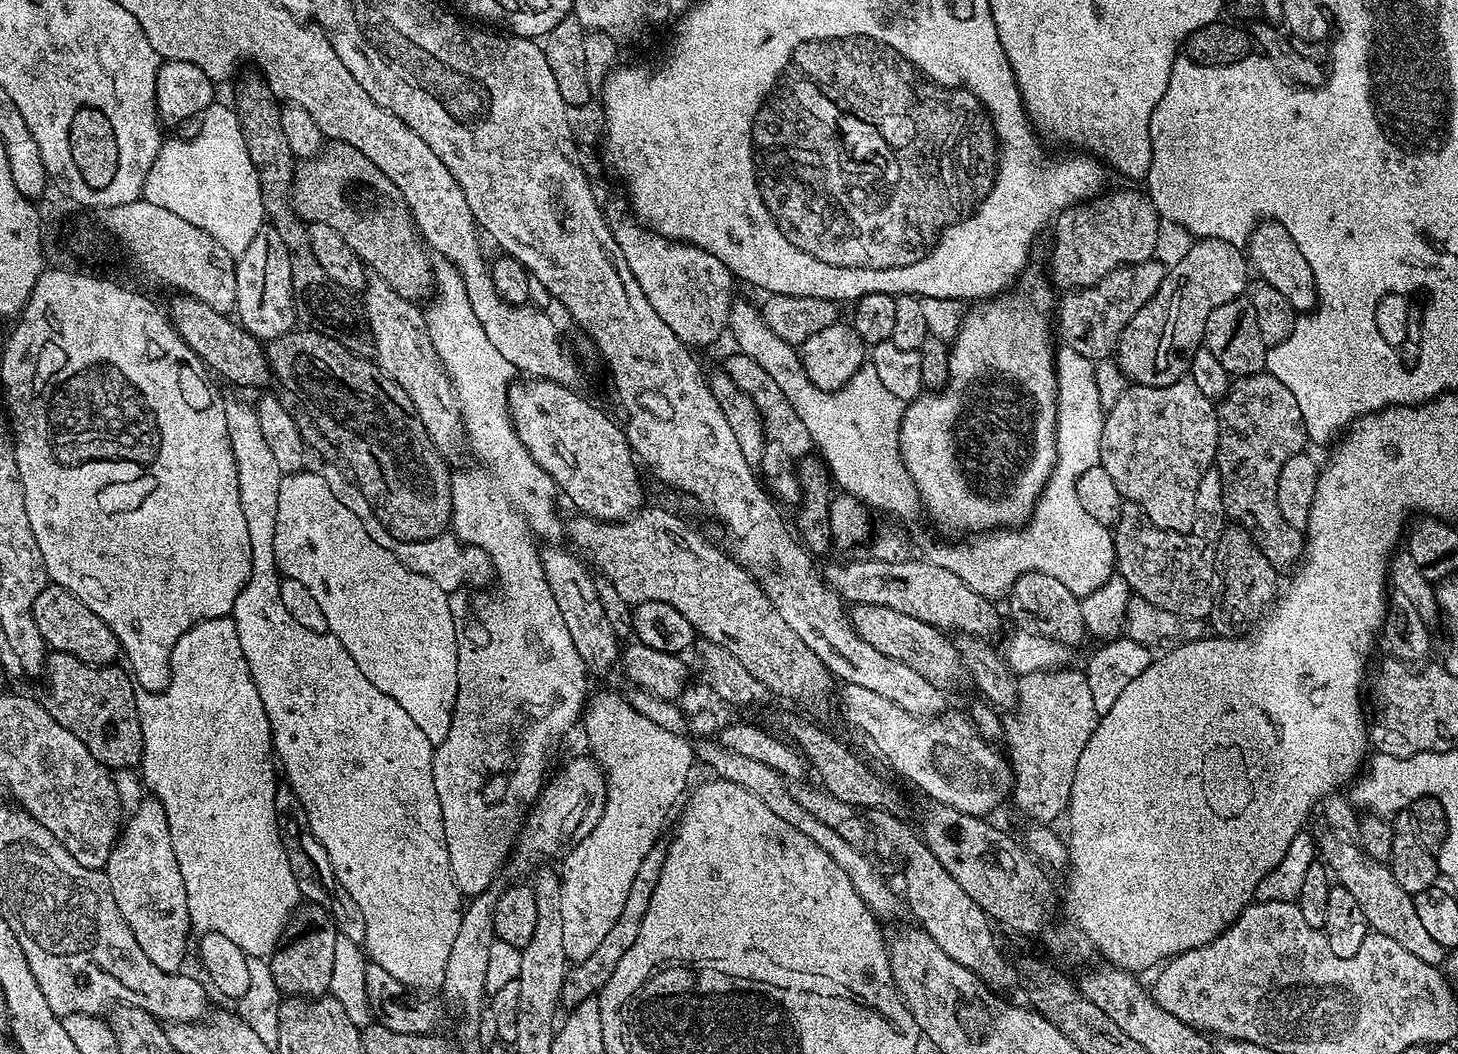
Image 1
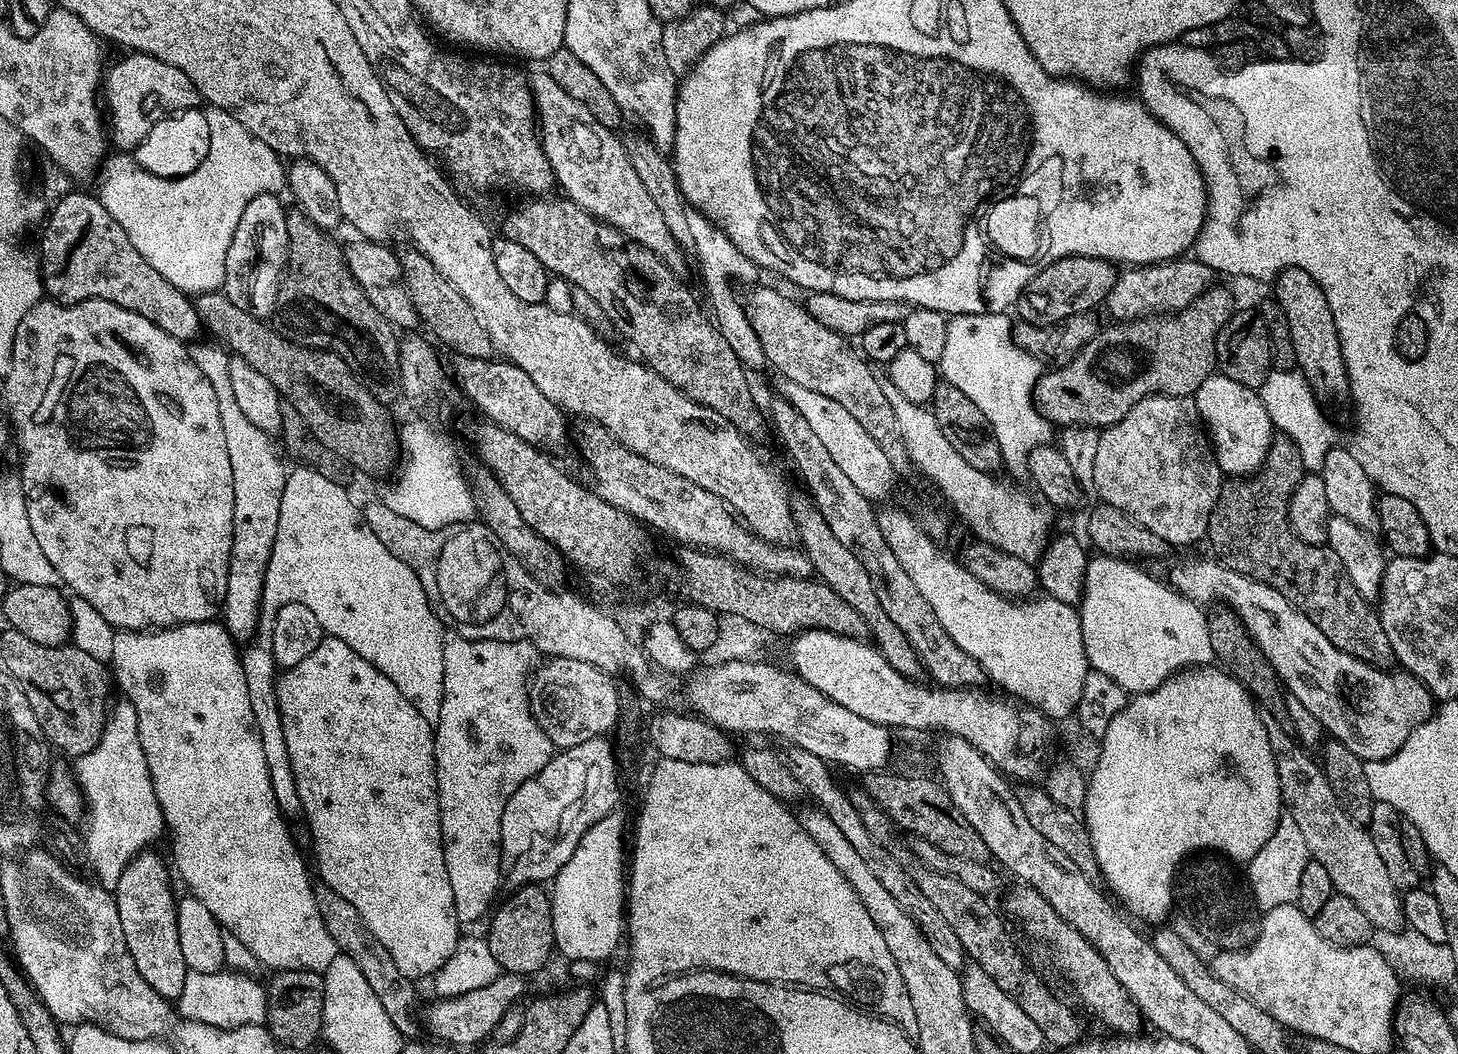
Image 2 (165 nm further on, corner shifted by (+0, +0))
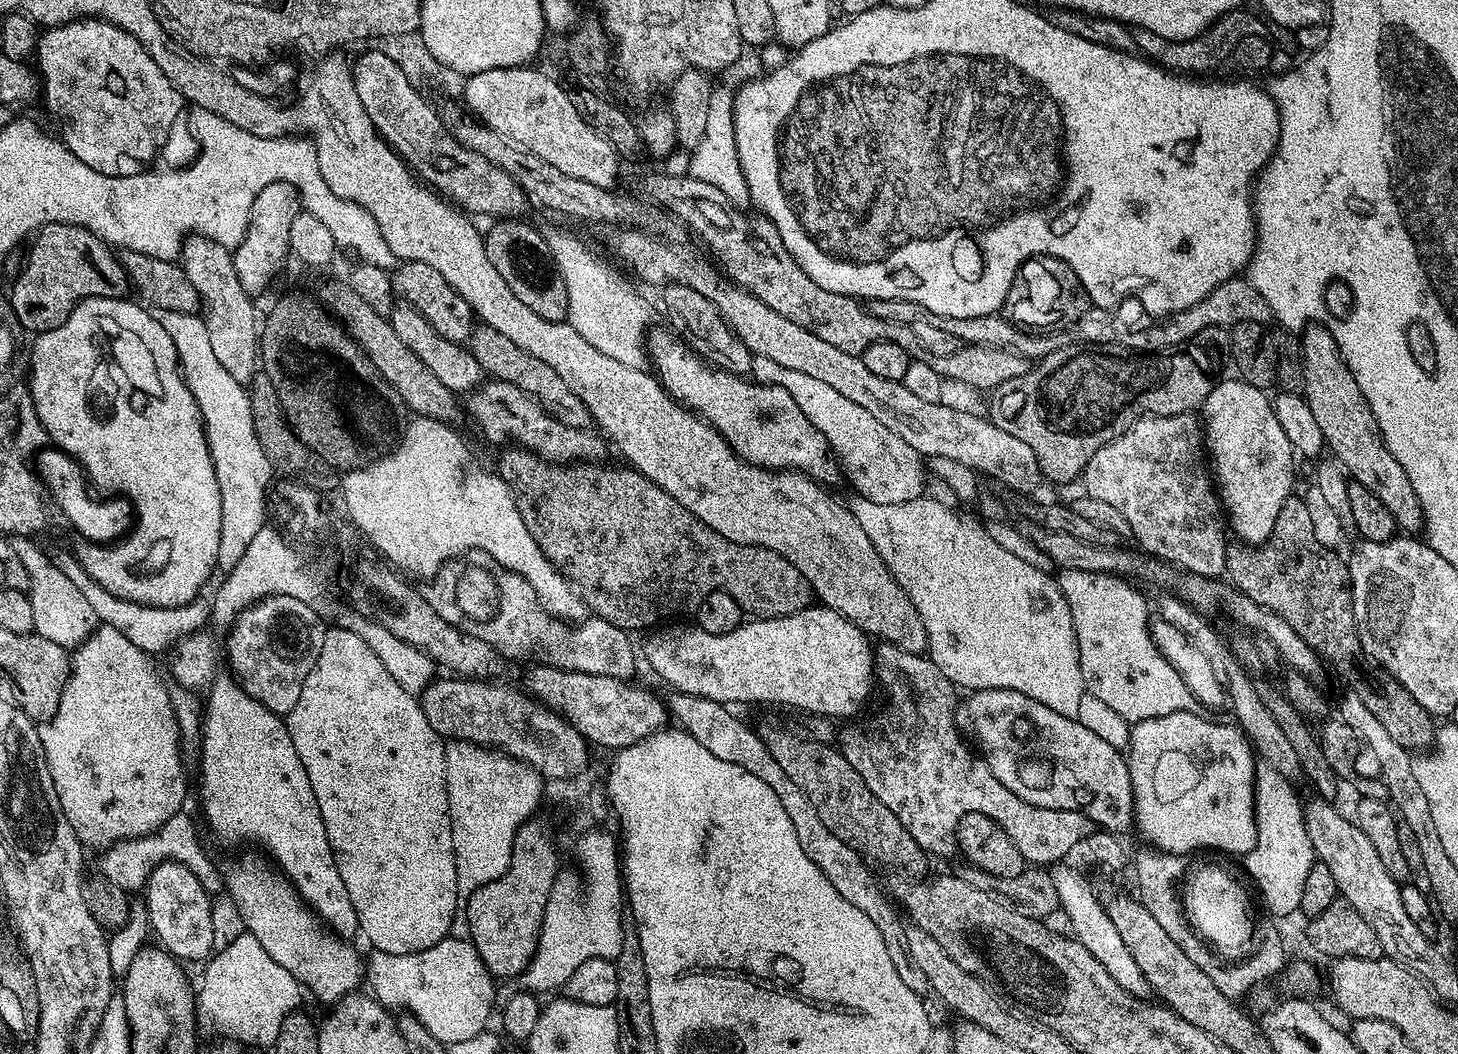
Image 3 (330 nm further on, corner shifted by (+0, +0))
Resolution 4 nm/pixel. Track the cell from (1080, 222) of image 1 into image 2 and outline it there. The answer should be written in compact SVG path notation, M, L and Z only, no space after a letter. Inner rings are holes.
M1088 256L1062 258L1042 269L1024 287L1018 301L1019 319L1026 324L1057 324L1079 312L1092 312L1107 301L1117 275L1117 265L1111 260L1091 260Z

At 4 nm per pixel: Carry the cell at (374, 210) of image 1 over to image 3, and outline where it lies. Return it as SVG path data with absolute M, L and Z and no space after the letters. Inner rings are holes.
M480 322L473 327L472 335L466 341L466 347L474 354L474 358L482 365L489 377L518 386L518 390L539 400L553 416L557 416L570 426L589 427L588 411L583 402L568 389L566 382L562 382L562 378L558 378L558 374L554 374L554 370L550 370L550 366L546 366L546 362L542 362L542 358L534 358L534 354L526 354L526 350L522 350L522 346L514 346L514 342L510 342L510 338L506 338L506 334L498 334L498 330Z

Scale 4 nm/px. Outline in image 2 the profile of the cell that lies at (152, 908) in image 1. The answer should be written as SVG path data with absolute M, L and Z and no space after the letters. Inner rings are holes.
M152 850L138 852L126 866L126 870L122 870L114 895L118 906L118 918L122 918L122 934L126 934L126 946L130 950L130 958L134 958L134 966L138 966L138 974L142 974L142 978L146 978L151 989L156 990L162 998L176 1002L182 994L188 966L186 958L182 958L182 946L178 946L177 901L174 896L172 900L172 888L168 885L168 872L164 869L163 862L152 853Z

